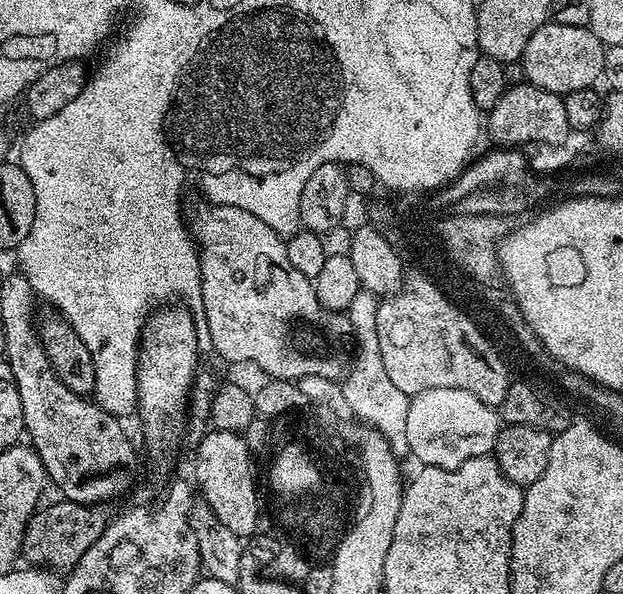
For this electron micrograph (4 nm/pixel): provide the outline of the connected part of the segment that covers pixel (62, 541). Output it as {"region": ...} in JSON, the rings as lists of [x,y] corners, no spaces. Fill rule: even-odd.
{"region":[[[59,499],[60,501],[41,506],[31,519],[27,522],[24,529],[23,543],[21,545],[21,556],[34,567],[51,569],[54,567],[61,573],[71,572],[78,559],[90,549],[105,527],[111,521],[112,511],[104,503],[85,503]]]}

